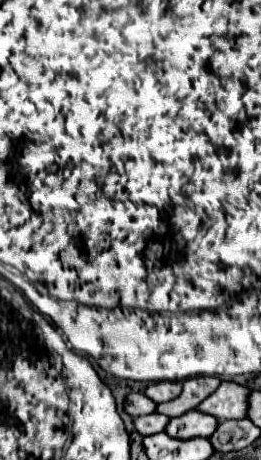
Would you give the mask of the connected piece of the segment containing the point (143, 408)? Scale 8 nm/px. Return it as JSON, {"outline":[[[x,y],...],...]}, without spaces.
{"outline":[[[129,393],[125,397],[125,411],[131,417],[147,415],[147,413],[153,413],[155,411],[155,403],[147,395],[143,395],[143,393]]]}

